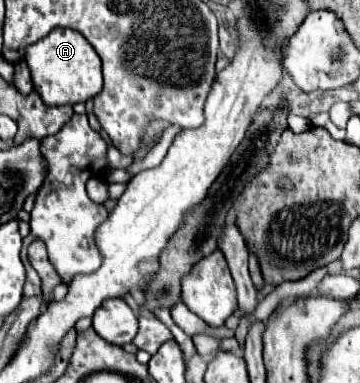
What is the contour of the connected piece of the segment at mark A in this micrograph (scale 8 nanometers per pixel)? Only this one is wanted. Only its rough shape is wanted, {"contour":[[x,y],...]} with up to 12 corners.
{"contour":[[56,28],[24,56],[48,106],[102,90],[102,62],[80,32]]}

